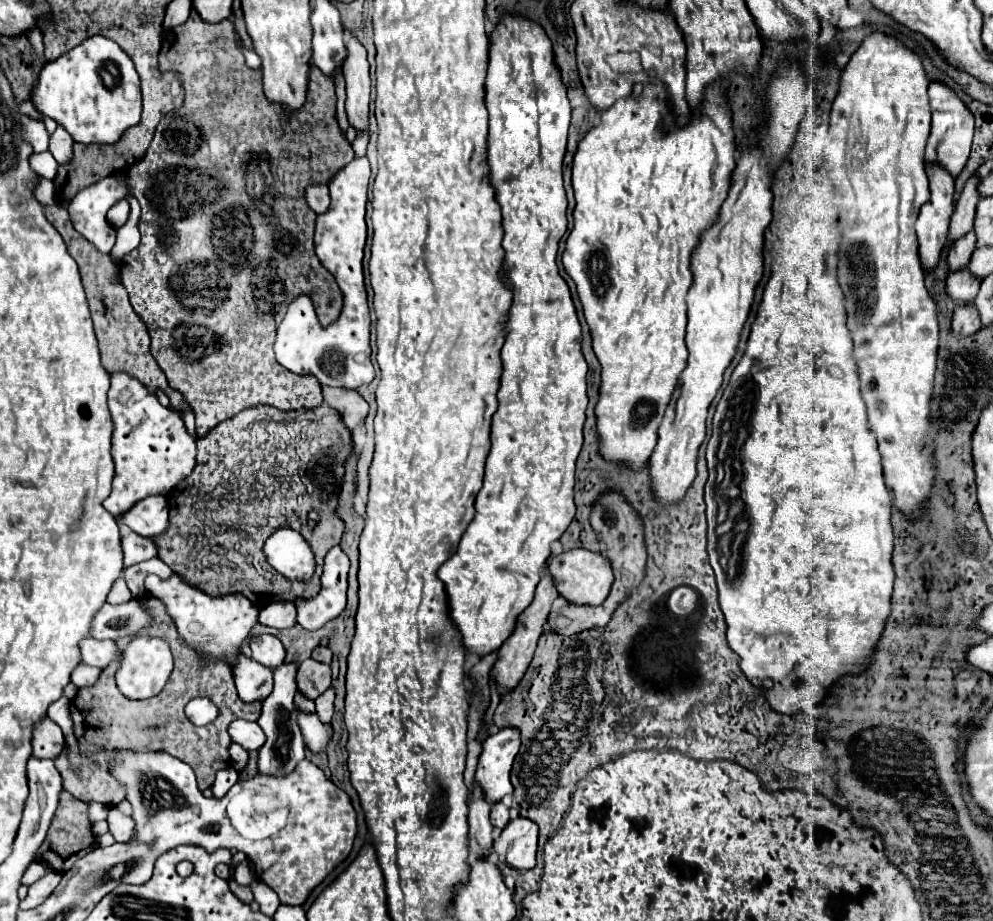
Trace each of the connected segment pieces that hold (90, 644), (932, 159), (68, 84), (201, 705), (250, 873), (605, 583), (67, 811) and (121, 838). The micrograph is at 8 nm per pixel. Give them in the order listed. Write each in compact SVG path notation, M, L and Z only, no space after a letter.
M82 639L80 641L80 655L82 663L94 665L94 667L106 667L110 661L120 657L120 651L116 649L114 641L98 641L98 639Z
M930 83L928 99L932 109L932 129L930 129L928 147L926 147L926 163L940 165L952 177L958 177L970 155L970 145L974 135L974 117L970 115L966 105L960 101L960 97L942 83Z
M102 35L90 37L66 55L58 57L56 61L46 63L46 67L40 71L38 83L32 91L32 103L34 109L50 119L54 119L58 125L62 125L76 143L116 143L126 129L140 123L142 113L142 99L140 99L140 79L134 71L134 65L130 63L130 57L116 45L108 45L108 39Z
M192 699L186 705L186 717L194 725L208 725L218 717L218 709L208 699Z
M250 863L250 867L248 867L248 865L246 865L246 867L236 865L234 875L236 875L236 881L238 881L240 885L248 885L248 883L254 879L254 869L252 869L252 863Z
M572 549L560 555L554 555L548 563L550 567L550 575L552 581L556 585L556 591L560 597L564 597L568 603L572 605L600 605L604 603L614 575L610 571L610 561L600 555L600 553L592 553L588 549Z
M68 791L60 793L60 803L58 809L54 813L54 819L50 823L46 841L42 843L42 847L38 849L34 861L38 863L46 863L52 871L56 873L64 873L68 871L80 857L84 857L86 853L94 851L98 847L98 841L92 833L92 821L88 817L88 805L84 805L80 799L76 799L74 795L70 795Z
M112 808L108 812L107 821L109 831L116 842L126 843L134 838L135 823L132 817L122 814L116 808Z

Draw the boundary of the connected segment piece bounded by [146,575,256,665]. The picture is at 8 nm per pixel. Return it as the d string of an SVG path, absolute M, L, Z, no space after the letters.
M156 575L146 577L146 589L154 593L154 597L162 599L178 627L178 633L190 641L196 649L206 649L208 657L226 659L234 665L234 657L240 653L242 641L250 635L256 625L256 607L242 595L226 595L226 597L210 597L198 591L196 587L186 585L178 575L172 575L168 581L162 581Z

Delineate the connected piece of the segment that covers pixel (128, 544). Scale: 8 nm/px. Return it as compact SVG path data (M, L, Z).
M124 531L120 541L122 541L122 553L124 553L124 567L132 567L136 563L156 557L158 549L154 547L154 543L150 539L146 539L142 535L136 535L132 531Z

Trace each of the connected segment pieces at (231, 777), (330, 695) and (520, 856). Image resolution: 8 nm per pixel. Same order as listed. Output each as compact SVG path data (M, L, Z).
M228 767L228 771L218 771L216 781L212 785L212 797L222 799L236 781L238 781L238 773L232 767Z
M328 689L324 695L320 695L316 699L316 715L318 715L320 723L330 725L332 713L334 713L334 689Z
M516 817L506 825L500 837L494 841L494 853L512 869L528 871L536 865L538 827L528 819Z

